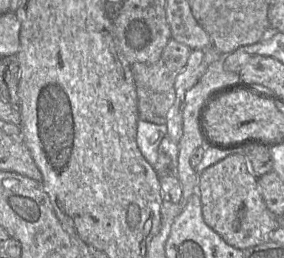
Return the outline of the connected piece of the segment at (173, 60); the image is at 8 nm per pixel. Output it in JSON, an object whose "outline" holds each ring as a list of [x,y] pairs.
{"outline":[[[171,38],[165,46],[160,59],[153,64],[136,62],[131,70],[137,91],[139,119],[151,123],[166,124],[168,112],[175,102],[175,81],[187,65],[191,49]]]}

